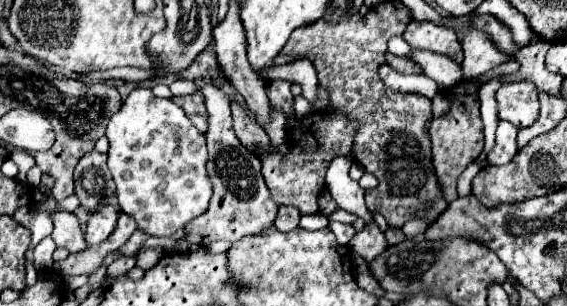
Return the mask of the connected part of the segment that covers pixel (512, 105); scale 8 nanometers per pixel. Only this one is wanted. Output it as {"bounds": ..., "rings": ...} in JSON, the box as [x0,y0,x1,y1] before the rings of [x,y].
{"bounds":[497,81,539,127],"rings":[[[529,81],[501,85],[497,91],[499,119],[511,121],[517,127],[533,125],[533,121],[539,115],[537,95],[539,95],[537,87]]]}

